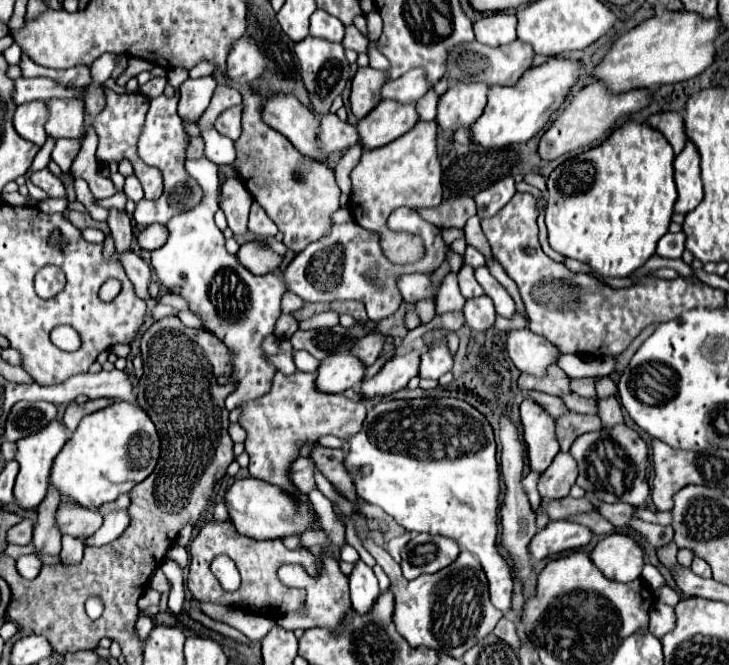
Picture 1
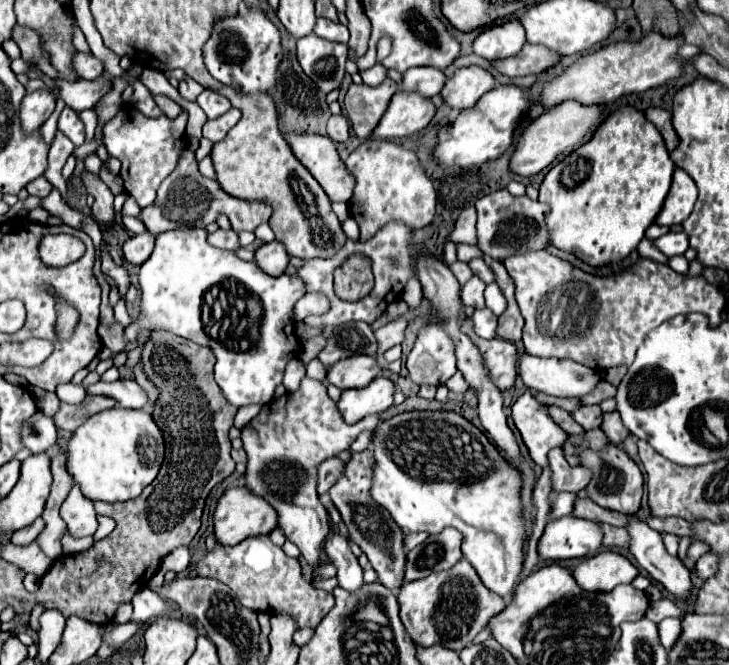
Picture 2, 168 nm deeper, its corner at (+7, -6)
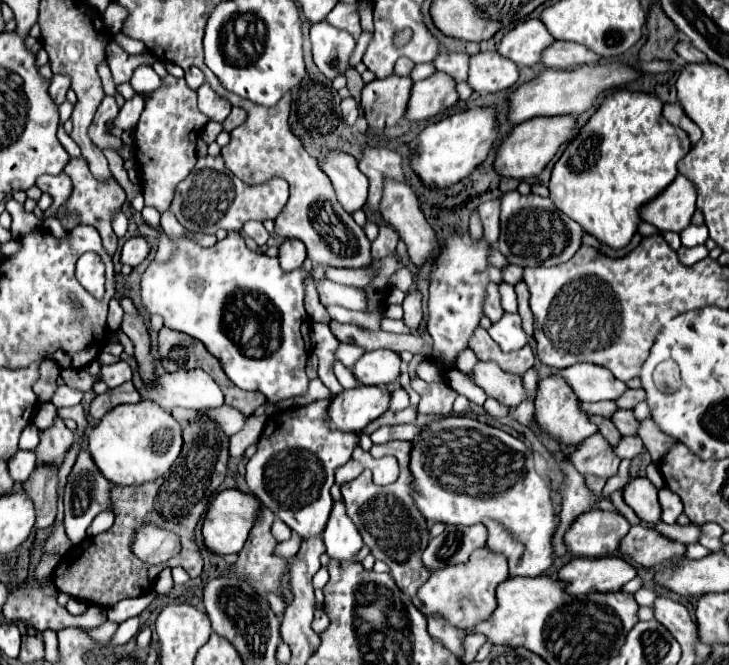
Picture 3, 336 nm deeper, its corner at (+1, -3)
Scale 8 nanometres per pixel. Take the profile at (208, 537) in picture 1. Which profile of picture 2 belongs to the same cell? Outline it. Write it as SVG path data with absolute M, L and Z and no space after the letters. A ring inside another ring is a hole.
M268 534L250 536L236 546L216 544L214 552L208 552L202 560L198 560L196 574L224 582L238 594L242 606L248 606L256 612L284 610L292 614L300 628L316 628L334 606L334 596L312 588L310 582L304 580L298 560L286 556L280 546L272 544Z

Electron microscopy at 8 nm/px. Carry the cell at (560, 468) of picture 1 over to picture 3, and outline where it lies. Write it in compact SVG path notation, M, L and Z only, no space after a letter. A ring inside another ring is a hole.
M590 435L582 443L576 445L576 451L568 455L568 461L578 469L580 475L596 475L608 479L618 473L620 459L612 455L610 445L602 439L602 435Z

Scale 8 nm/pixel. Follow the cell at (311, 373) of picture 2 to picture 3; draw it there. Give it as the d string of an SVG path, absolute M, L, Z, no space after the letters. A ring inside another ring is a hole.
M336 361L336 363L332 365L332 371L334 371L336 379L340 381L340 385L342 385L344 389L352 389L352 387L358 387L358 385L360 385L360 383L354 379L352 371L350 371L350 369L346 369L340 361Z

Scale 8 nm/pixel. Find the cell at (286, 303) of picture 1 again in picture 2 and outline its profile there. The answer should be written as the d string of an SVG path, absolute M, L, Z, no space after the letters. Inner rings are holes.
M306 294L298 304L296 304L296 320L302 322L304 316L310 314L326 314L330 308L330 302L324 294Z

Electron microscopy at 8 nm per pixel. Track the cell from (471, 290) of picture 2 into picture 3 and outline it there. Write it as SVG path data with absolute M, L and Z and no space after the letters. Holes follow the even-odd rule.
M488 283L486 285L486 303L484 303L484 313L490 321L498 321L504 313L504 309L500 307L500 295L498 295L498 285L496 283Z

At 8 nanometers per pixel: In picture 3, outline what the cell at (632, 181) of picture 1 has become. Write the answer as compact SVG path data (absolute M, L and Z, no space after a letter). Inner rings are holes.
M614 91L552 169L548 191L554 205L610 249L622 249L630 243L642 223L640 207L674 181L678 161L690 151L688 135L662 117L662 105L658 97L648 93Z

